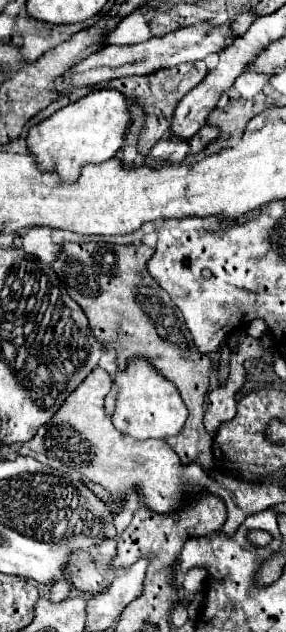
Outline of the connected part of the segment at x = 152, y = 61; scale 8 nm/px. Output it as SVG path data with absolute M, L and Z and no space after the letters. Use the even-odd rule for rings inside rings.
M201 21L189 27L183 27L179 31L167 33L165 37L151 37L137 45L107 45L103 51L97 51L77 63L65 77L59 81L59 89L65 89L69 93L75 87L81 85L99 85L103 81L115 79L115 77L127 77L127 75L147 75L163 67L175 67L185 61L199 61L205 59L211 53L221 53L235 41L231 23L225 25L213 25L209 21Z

